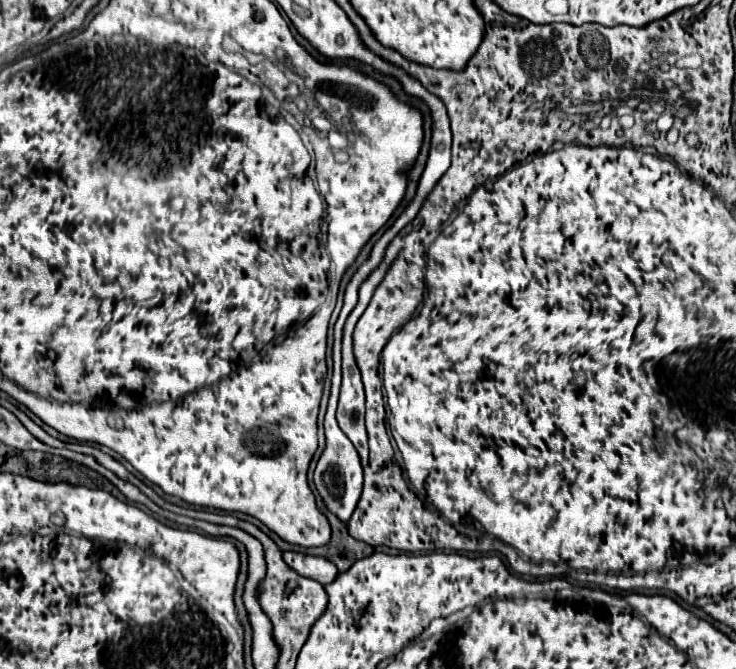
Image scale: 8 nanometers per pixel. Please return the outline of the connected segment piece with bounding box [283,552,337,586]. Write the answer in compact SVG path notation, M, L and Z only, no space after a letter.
M283 552L283 560L297 574L313 578L323 586L333 582L337 576L335 564L331 564L327 558L321 558L321 556L307 556L307 554L299 554L299 552Z

